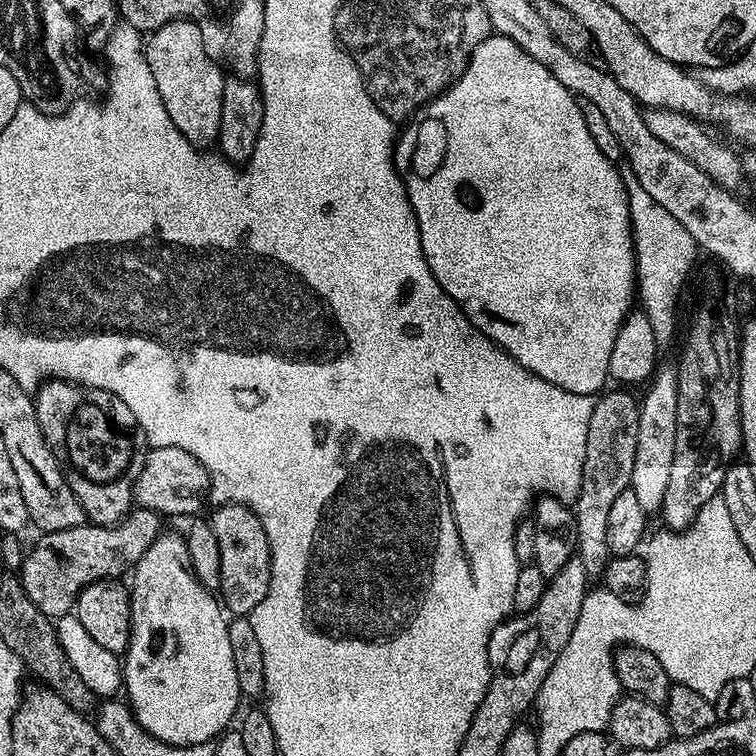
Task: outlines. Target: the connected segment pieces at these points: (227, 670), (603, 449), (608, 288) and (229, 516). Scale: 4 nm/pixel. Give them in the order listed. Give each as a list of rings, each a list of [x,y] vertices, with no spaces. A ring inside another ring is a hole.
[[[165,531],[150,548],[146,554],[137,562],[136,567],[131,569],[132,584],[130,583],[130,595],[132,598],[132,629],[130,630],[130,642],[128,651],[122,656],[123,669],[123,691],[128,691],[126,703],[136,716],[136,721],[156,740],[161,740],[174,746],[190,746],[191,744],[207,744],[215,741],[229,727],[228,724],[237,715],[236,707],[242,702],[242,695],[238,686],[237,671],[234,670],[233,650],[230,647],[229,635],[227,633],[229,617],[222,607],[221,601],[211,591],[204,588],[202,582],[195,576],[191,568],[190,555],[187,554],[187,542],[180,532]]]
[[[631,391],[608,392],[595,397],[590,410],[590,426],[586,429],[582,458],[582,486],[574,502],[576,517],[575,555],[589,578],[600,578],[608,565],[610,553],[606,546],[606,525],[618,494],[629,491],[634,474],[634,449],[638,447],[638,414],[640,406]]]
[[[493,34],[477,46],[462,74],[439,96],[429,100],[424,107],[417,108],[403,128],[394,145],[394,163],[418,222],[422,254],[434,278],[438,278],[438,286],[450,294],[452,301],[460,306],[482,335],[503,348],[528,372],[570,394],[595,397],[605,387],[603,384],[609,383],[611,350],[625,317],[634,308],[634,297],[637,295],[636,246],[632,243],[628,184],[620,177],[617,165],[608,160],[606,154],[598,150],[594,138],[590,138],[581,101],[566,90],[566,86],[562,86],[562,82],[558,82],[558,78],[554,78],[542,62],[534,62],[522,46],[510,38]]]
[[[231,502],[221,504],[215,509],[216,513],[210,516],[214,537],[218,540],[219,557],[221,558],[221,582],[218,589],[219,599],[223,607],[233,617],[247,617],[249,612],[266,598],[266,590],[270,586],[270,544],[266,542],[266,532],[262,530],[262,522],[245,504]]]

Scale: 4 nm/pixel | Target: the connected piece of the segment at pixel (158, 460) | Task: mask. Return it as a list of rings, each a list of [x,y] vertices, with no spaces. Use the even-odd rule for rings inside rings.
[[[162,446],[161,448],[149,449],[144,458],[142,474],[139,475],[133,488],[133,499],[142,508],[153,509],[159,512],[161,517],[186,516],[191,517],[208,496],[208,472],[186,450],[178,446]],[[194,512],[194,513],[191,513]]]

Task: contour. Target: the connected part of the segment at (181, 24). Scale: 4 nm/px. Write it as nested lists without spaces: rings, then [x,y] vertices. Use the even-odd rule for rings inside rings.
[[[195,19],[171,20],[160,28],[151,29],[147,37],[144,53],[146,62],[150,62],[150,74],[154,74],[154,83],[158,85],[158,94],[162,94],[162,106],[166,106],[166,114],[170,114],[170,122],[181,134],[197,146],[212,146],[217,143],[216,135],[220,129],[222,118],[222,90],[224,89],[225,73],[221,65],[216,65],[208,57],[208,48],[204,45],[204,32]]]

